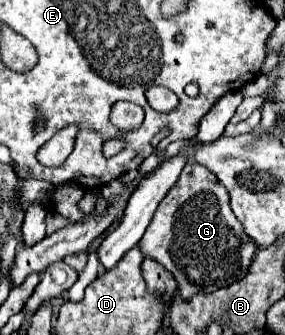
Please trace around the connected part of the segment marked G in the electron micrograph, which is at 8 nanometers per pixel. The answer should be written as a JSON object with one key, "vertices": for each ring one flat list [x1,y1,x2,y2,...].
{"vertices":[[186,165,182,169,140,241,140,251,174,275,186,303,198,293,212,293,240,281,248,273,258,249,232,213,224,185,202,165]]}

